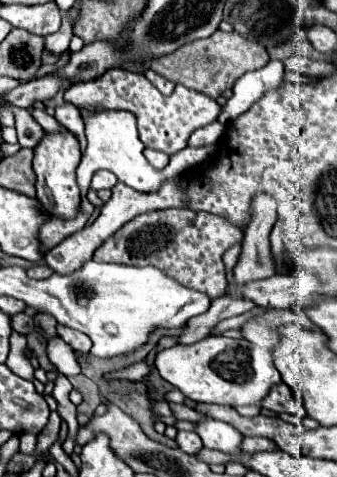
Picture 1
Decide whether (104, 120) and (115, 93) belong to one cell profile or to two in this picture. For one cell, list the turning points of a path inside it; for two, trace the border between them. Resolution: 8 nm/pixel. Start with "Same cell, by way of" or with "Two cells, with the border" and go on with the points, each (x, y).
Two cells, with the border (80, 112), (86, 111), (90, 113), (107, 110), (128, 111), (132, 113), (137, 120), (139, 139), (141, 139), (146, 148)

